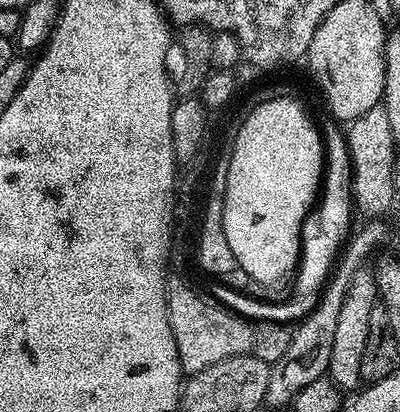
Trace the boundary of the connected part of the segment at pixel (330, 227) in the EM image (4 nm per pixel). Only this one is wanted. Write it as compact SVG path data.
M336 122L323 125L322 143L326 153L326 171L322 176L322 195L318 200L318 212L320 208L320 221L316 224L316 232L309 231L302 240L302 255L298 261L298 271L295 273L296 286L287 302L272 304L271 301L256 300L252 296L244 294L235 287L228 288L225 283L211 286L210 291L216 300L240 316L248 320L274 320L280 323L293 323L302 320L316 308L320 300L320 293L329 279L334 268L334 261L349 235L348 227L352 224L352 212L354 213L354 197L352 194L352 162L348 155L348 141L341 125Z

